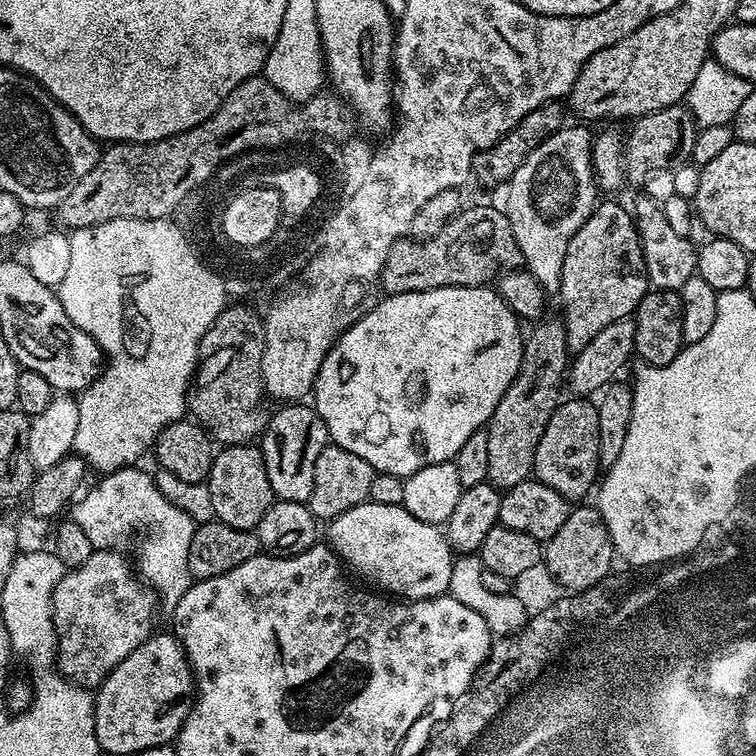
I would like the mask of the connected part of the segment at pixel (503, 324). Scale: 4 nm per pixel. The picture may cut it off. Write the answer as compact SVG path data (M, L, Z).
M488 286L435 288L425 292L407 292L397 296L385 295L380 303L373 306L357 324L350 326L342 333L336 345L326 354L316 375L314 407L316 413L323 418L324 425L328 427L331 443L338 445L339 448L350 450L350 454L358 454L358 458L366 458L366 462L370 462L370 466L377 472L405 478L426 466L455 461L458 450L462 450L466 438L470 438L470 434L481 431L492 419L498 402L502 402L502 394L506 394L506 390L512 385L518 374L520 363L524 357L525 341L522 332L520 336L520 327L522 327L521 321L510 310L510 306L506 306L499 291Z

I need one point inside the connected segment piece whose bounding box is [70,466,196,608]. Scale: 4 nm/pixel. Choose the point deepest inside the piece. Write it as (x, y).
(128, 497)

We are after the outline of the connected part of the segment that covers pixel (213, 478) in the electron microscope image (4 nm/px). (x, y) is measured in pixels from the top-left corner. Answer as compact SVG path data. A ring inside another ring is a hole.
M255 443L229 444L215 453L206 481L214 504L215 519L238 530L252 530L260 523L266 510L274 503L266 462Z

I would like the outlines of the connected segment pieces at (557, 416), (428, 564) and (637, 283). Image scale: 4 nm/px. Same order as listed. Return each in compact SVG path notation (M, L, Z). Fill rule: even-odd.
M561 399L554 414L550 414L550 422L546 422L546 430L542 430L542 442L538 442L536 447L532 470L539 483L550 486L569 502L580 502L591 488L593 491L598 480L596 471L601 471L602 468L600 427L598 410L591 399L571 399Z
M365 502L334 517L327 528L332 551L341 561L349 560L377 589L385 588L380 590L405 601L429 600L449 591L454 549L447 535L437 525L414 518L403 506Z
M597 203L578 234L570 238L558 299L564 303L562 323L568 331L568 347L580 352L606 326L627 320L650 290L644 248L633 213L620 204Z

